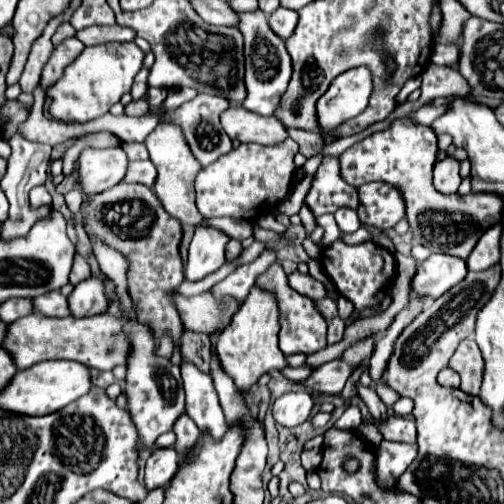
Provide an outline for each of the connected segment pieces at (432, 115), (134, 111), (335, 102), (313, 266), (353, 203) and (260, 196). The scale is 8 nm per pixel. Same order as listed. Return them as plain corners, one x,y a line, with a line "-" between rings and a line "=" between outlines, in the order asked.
424,105
424,107
420,107
416,113
412,113
410,117
412,117
414,121
418,121
418,123
430,125
430,123
432,123
436,117
440,117
444,111
446,111
446,105
440,105
440,107
428,107
428,105
=
145,95
142,99
138,101
131,101
125,106
125,114
130,116
140,116
144,115
149,110
148,96
=
356,67
342,73
334,79
326,95
318,99
318,121
330,131
346,119
360,115
368,105
370,91
372,77
366,67
=
308,259
308,263
306,263
306,265
308,265
308,269
310,269
310,275
312,275
314,279
322,281
322,283
326,285
326,289
328,289
328,291
334,291
334,289
330,287
330,281
326,279
326,273
322,271
322,267
320,267
320,263
318,263
316,259
=
324,157
314,175
312,189
308,191
304,205
314,213
314,217
320,217
324,213
336,213
336,209
340,207
358,207
356,187
350,187
342,181
338,157
=
284,139
276,145
242,143
238,149
222,155
196,177
196,207
204,217
234,217
234,219
254,219
260,217
280,203
292,183
296,171
294,155
298,153
298,143
294,139

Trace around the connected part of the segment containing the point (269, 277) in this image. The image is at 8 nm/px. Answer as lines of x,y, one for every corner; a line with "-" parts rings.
272,263
262,275
258,275
258,281
254,283
256,287
262,287
264,291
272,293
278,303
280,311
280,349
284,355
292,353
316,353
326,347
326,321
324,317
314,309
312,299
306,295
300,295
288,285
288,277
284,269
278,263

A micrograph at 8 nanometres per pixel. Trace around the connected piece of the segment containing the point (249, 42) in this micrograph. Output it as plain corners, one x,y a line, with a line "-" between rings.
262,11
240,13
240,15
242,15
242,27
238,27
238,29
242,31
244,43
246,43
246,51
244,51
244,55
246,55
246,77
244,77
246,99
242,105
244,105
244,109
248,109
252,113
272,115
290,81
290,73
292,73
290,55
284,47
284,41
270,31
266,15

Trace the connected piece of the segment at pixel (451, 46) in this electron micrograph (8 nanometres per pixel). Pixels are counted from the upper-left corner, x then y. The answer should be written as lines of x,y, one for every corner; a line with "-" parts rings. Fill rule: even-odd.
442,43
433,47
430,60
436,65
446,65
446,67
456,67
460,59
460,45
458,43

